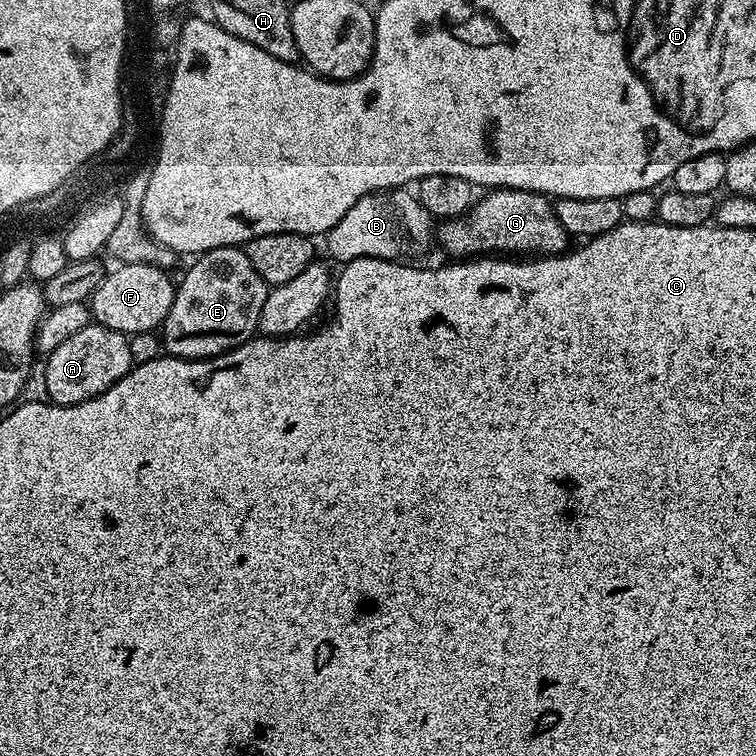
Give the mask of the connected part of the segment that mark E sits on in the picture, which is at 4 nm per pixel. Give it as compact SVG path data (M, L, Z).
M243 247L215 248L203 253L178 280L176 297L162 325L162 348L180 360L208 360L234 350L257 335L269 285L250 266Z

